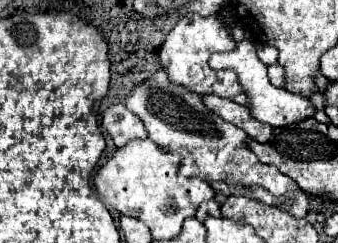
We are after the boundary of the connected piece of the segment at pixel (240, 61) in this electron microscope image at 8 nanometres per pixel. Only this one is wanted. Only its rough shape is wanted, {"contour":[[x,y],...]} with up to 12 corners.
{"contour":[[251,38],[213,54],[213,70],[235,70],[251,114],[271,128],[313,118],[309,98],[269,84]]}

